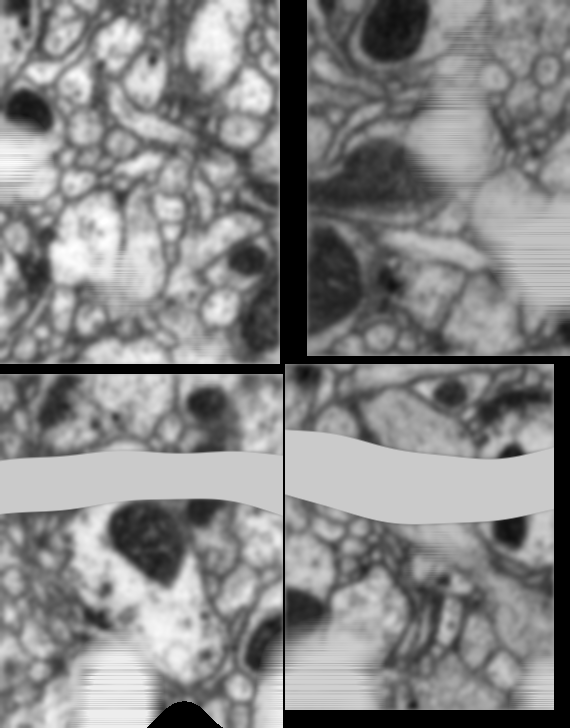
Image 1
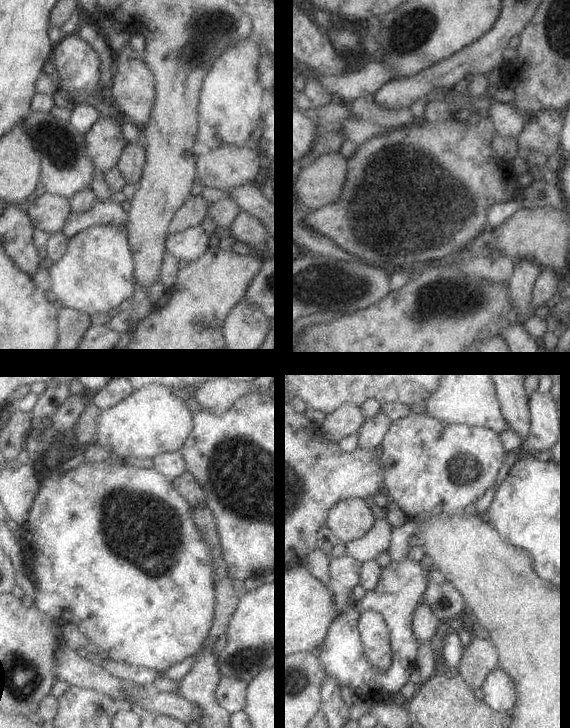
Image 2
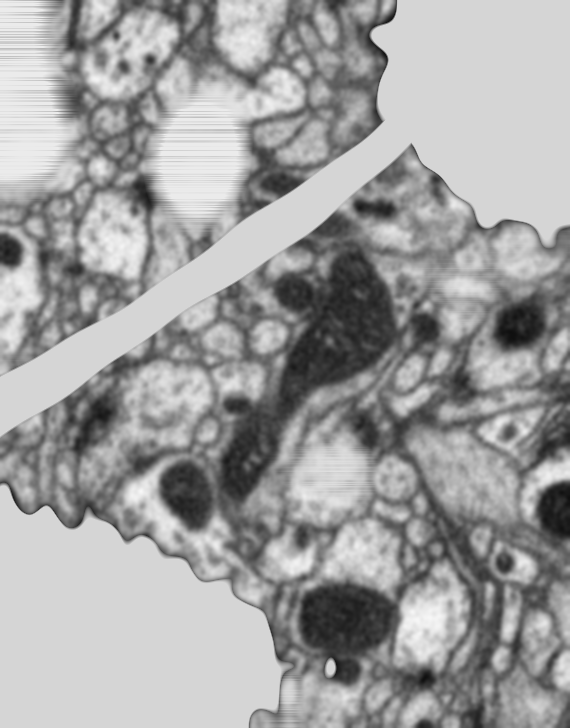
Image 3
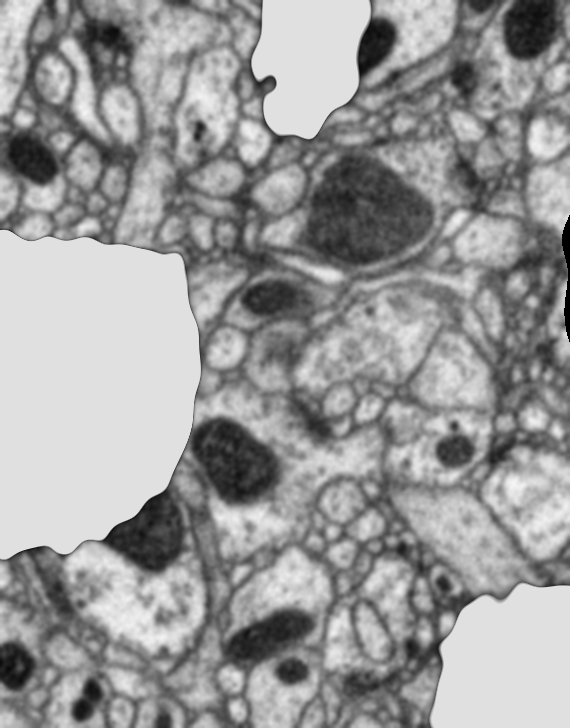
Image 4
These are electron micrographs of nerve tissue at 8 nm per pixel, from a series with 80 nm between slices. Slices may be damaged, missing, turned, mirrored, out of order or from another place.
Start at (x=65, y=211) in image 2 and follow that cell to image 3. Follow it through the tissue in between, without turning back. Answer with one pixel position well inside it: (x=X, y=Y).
(x=71, y=173)

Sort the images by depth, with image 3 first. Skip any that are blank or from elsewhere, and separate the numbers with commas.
3, 1, 4, 2

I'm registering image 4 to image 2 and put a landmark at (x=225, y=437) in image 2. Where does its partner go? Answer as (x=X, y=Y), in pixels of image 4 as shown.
(x=218, y=423)

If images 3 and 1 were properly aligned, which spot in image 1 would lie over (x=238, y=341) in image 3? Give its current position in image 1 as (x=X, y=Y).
(x=186, y=317)

